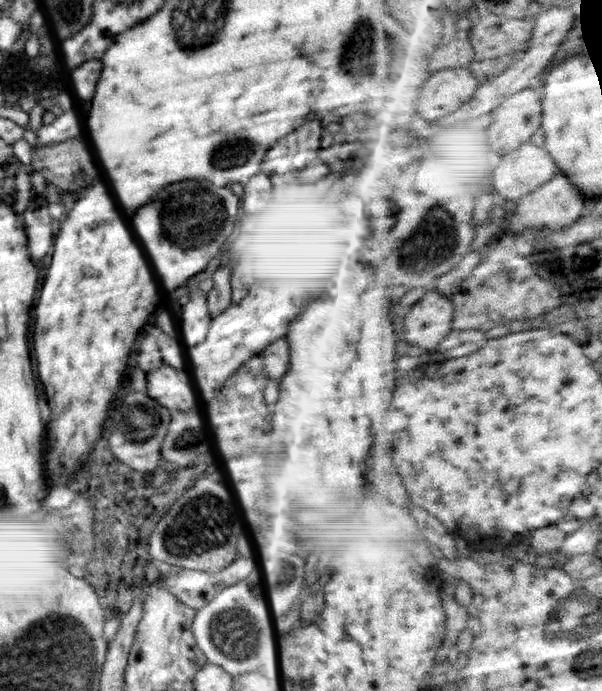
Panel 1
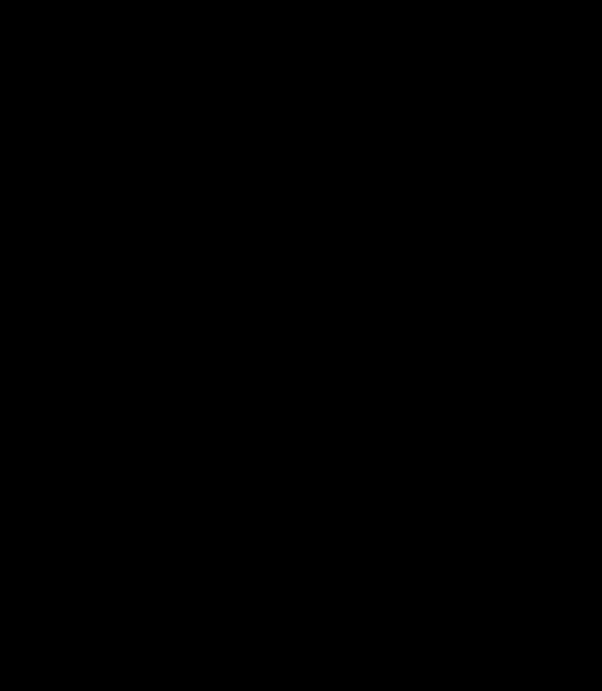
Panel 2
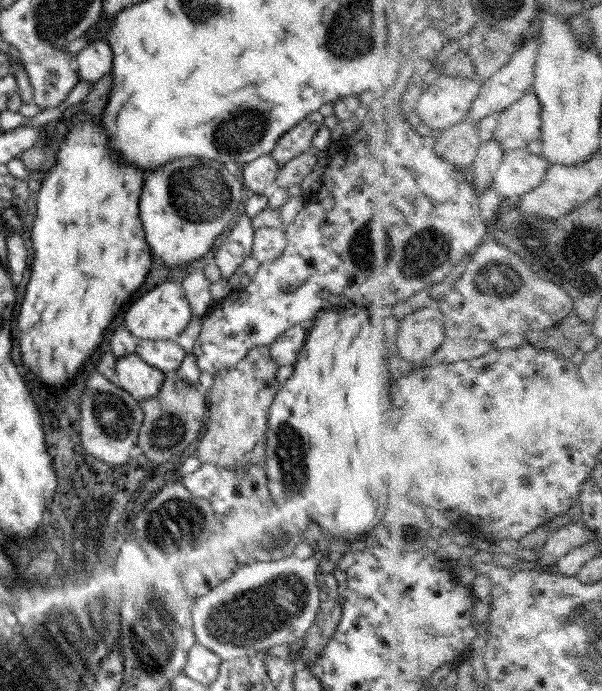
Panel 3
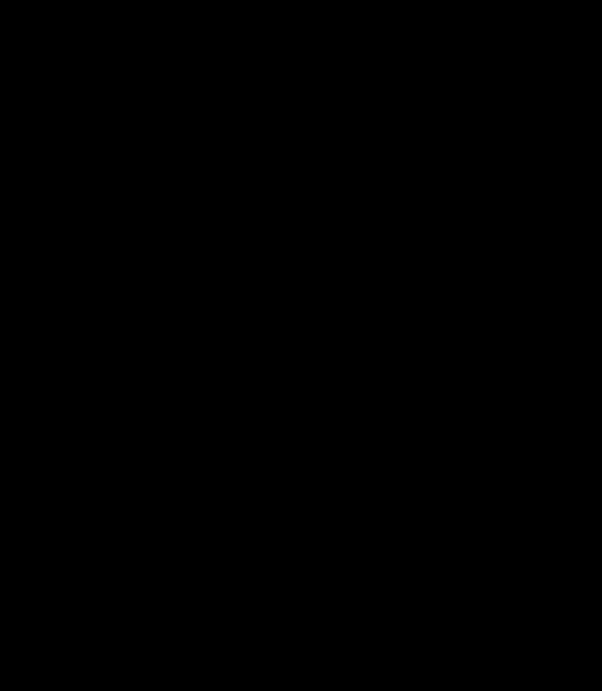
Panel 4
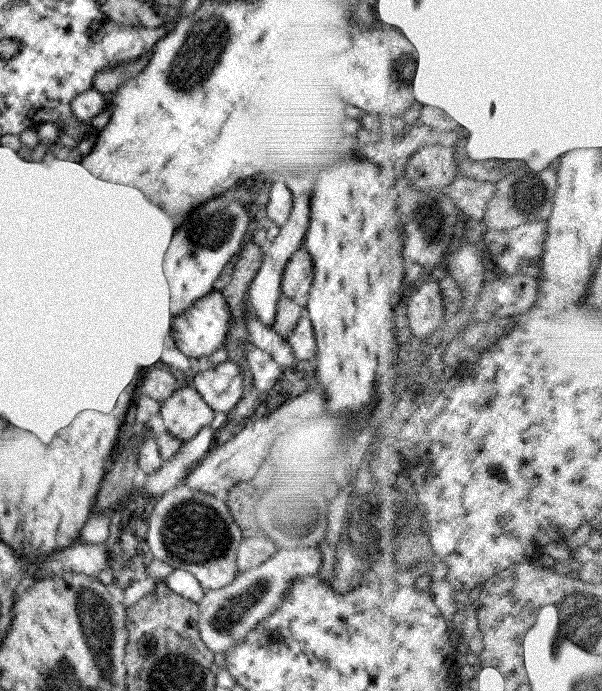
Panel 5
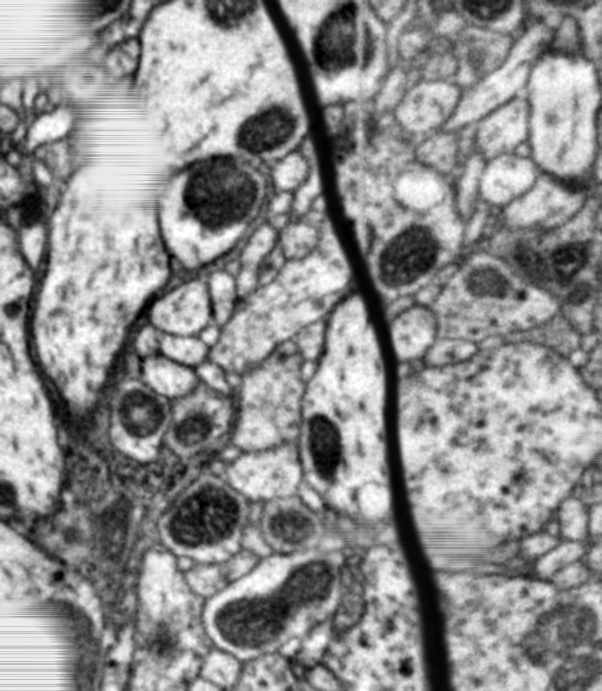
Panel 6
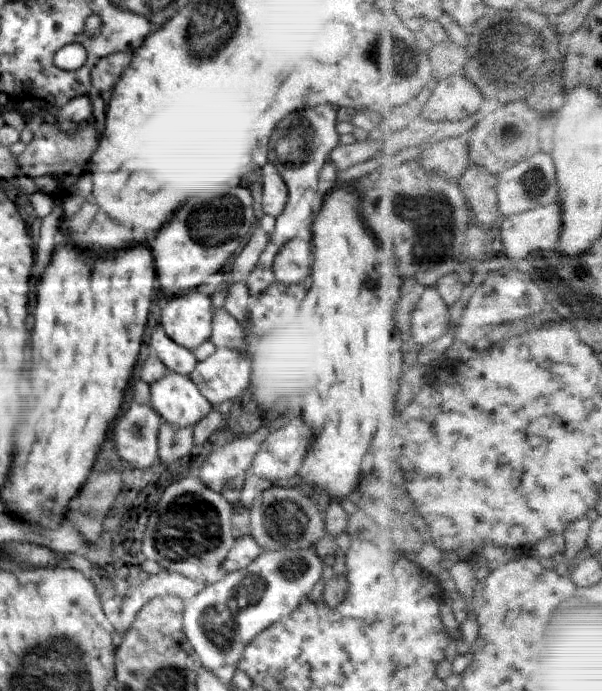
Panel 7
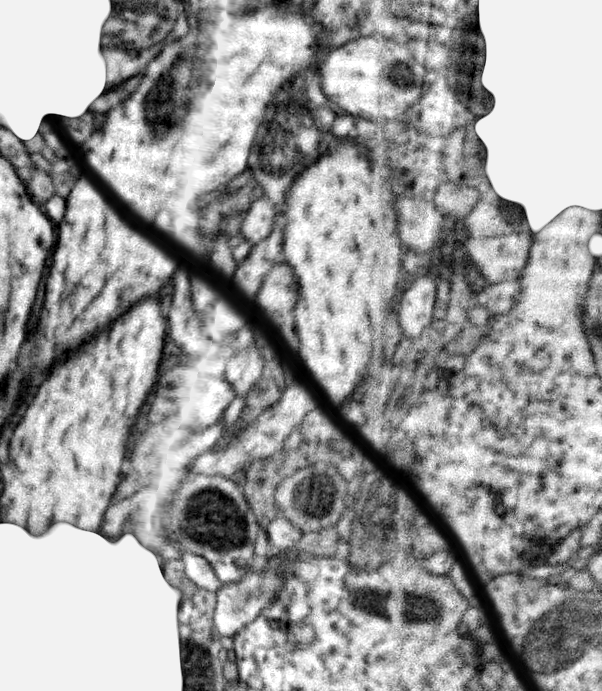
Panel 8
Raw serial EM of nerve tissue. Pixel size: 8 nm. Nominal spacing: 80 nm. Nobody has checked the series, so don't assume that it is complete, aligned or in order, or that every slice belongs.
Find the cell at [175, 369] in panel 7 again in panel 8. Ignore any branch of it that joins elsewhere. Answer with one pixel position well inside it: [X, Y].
[183, 324]

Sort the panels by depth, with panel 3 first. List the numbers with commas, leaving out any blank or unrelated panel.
3, 6, 1, 7, 5, 8

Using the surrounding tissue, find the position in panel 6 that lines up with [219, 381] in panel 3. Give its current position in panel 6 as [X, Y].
[244, 374]

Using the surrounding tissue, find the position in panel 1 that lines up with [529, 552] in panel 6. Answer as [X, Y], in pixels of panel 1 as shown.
[542, 542]

